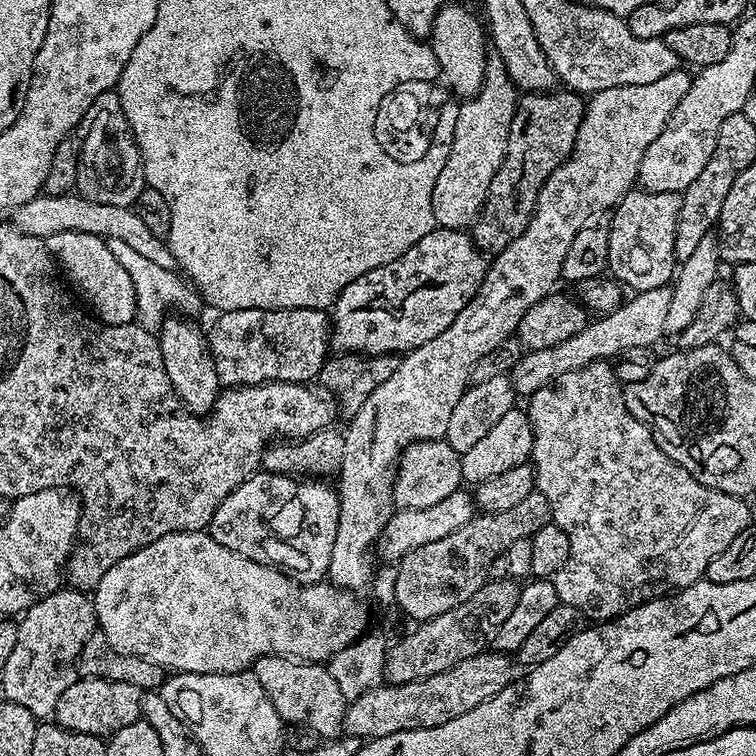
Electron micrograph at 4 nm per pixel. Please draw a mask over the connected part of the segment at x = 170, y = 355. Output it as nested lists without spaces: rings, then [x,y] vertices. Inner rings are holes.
[[[167,317],[158,328],[157,340],[162,350],[166,376],[187,408],[196,415],[206,416],[216,406],[220,393],[220,383],[211,349],[203,331],[200,332],[190,323],[174,317]]]

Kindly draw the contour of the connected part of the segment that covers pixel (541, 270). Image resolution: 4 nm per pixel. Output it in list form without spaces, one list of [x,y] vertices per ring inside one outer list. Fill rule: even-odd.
[[[677,70],[666,74],[666,78],[658,78],[658,82],[646,82],[646,86],[614,86],[610,90],[591,93],[587,101],[584,117],[578,126],[576,144],[571,154],[549,173],[542,190],[536,199],[536,208],[528,225],[510,246],[491,257],[488,273],[480,288],[470,298],[470,302],[438,334],[438,338],[430,338],[422,346],[407,353],[401,359],[398,370],[378,386],[362,402],[360,409],[347,421],[348,429],[343,429],[345,446],[340,469],[338,471],[338,495],[340,498],[340,513],[338,514],[338,538],[334,538],[334,546],[330,550],[330,566],[327,579],[338,588],[361,590],[372,580],[373,548],[380,532],[386,526],[388,517],[394,511],[392,502],[392,477],[399,461],[401,452],[419,440],[438,440],[446,434],[446,426],[450,426],[450,414],[454,414],[454,406],[458,406],[458,398],[470,387],[469,376],[471,368],[484,354],[494,350],[503,340],[509,339],[515,333],[520,320],[543,296],[549,295],[561,279],[562,258],[566,258],[566,250],[570,242],[574,242],[574,234],[586,226],[586,218],[596,216],[599,212],[611,210],[619,204],[620,199],[633,191],[640,175],[640,163],[646,154],[646,146],[662,134],[674,106],[682,102],[686,90],[690,90],[692,76]]]

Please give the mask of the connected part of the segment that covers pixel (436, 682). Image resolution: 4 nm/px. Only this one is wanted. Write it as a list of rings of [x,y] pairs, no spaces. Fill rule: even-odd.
[[[485,650],[476,656],[467,656],[462,662],[450,666],[450,670],[442,670],[442,674],[405,684],[381,683],[380,687],[366,690],[366,694],[347,701],[343,735],[357,736],[369,741],[382,738],[386,734],[398,734],[402,730],[442,726],[442,722],[450,722],[458,718],[458,714],[474,710],[474,706],[486,702],[513,683],[513,665],[510,660],[508,665],[508,660],[505,653]]]

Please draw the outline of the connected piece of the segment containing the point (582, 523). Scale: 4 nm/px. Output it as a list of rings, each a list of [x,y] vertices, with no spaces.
[[[595,360],[586,366],[562,374],[553,380],[549,387],[537,390],[527,403],[528,420],[532,423],[530,463],[533,472],[536,473],[536,488],[546,498],[551,523],[566,530],[566,538],[570,538],[570,558],[566,558],[566,566],[562,566],[562,570],[558,570],[556,575],[551,577],[551,582],[556,588],[560,603],[576,607],[589,621],[613,620],[615,616],[621,616],[639,604],[678,592],[694,582],[705,579],[706,566],[710,566],[716,555],[722,554],[722,550],[726,550],[726,546],[730,546],[730,542],[734,542],[734,538],[738,538],[738,534],[742,534],[742,530],[748,527],[750,517],[747,499],[731,496],[725,492],[713,492],[711,488],[702,486],[691,474],[682,470],[682,466],[674,463],[660,449],[658,442],[654,442],[652,431],[642,422],[638,422],[638,418],[634,418],[630,410],[626,410],[623,387],[608,360]]]

